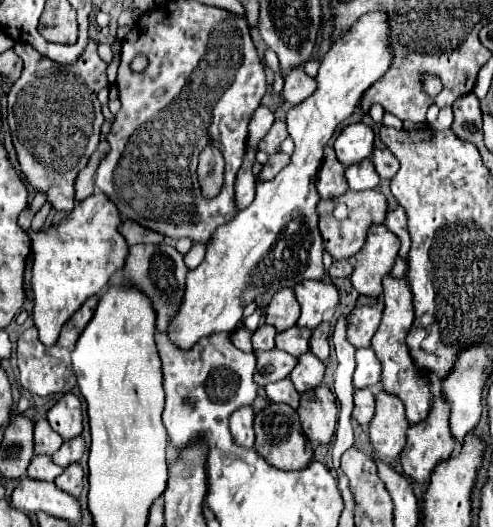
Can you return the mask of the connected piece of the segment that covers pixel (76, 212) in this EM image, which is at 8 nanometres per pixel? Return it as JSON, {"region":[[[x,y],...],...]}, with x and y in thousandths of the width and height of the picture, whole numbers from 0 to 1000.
{"region":[[[197,366],[160,385],[144,404],[136,404],[132,419],[148,416],[148,423],[120,423],[112,442],[95,438],[59,438],[63,469],[67,469],[67,613],[79,628],[79,643],[91,658],[112,655],[120,643],[124,620],[132,609],[148,602],[148,594],[189,560],[201,560],[225,522],[254,503],[258,488],[258,457],[237,438],[245,427],[237,393],[217,378],[217,370]]]}

